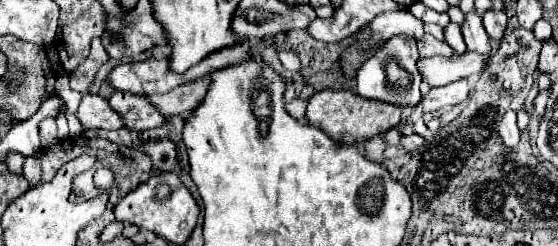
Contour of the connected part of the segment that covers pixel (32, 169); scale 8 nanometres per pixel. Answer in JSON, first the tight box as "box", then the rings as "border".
{"box":[23,155,41,185],"border":[[[37,155],[25,159],[25,165],[23,165],[23,177],[25,177],[31,185],[37,185],[37,183],[39,183],[39,179],[41,179],[41,161],[39,161]]]}

